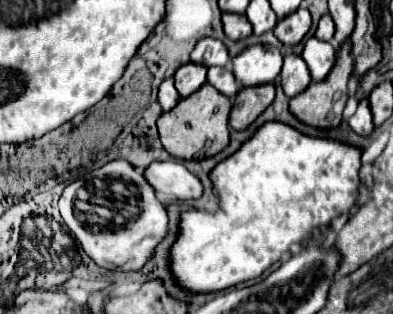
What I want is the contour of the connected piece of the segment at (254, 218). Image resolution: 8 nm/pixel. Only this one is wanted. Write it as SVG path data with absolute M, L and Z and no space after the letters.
M276 120L262 124L252 138L242 142L232 156L216 164L210 172L218 194L218 210L186 210L180 214L178 236L168 256L168 268L176 284L192 294L206 294L262 276L294 244L306 242L312 230L328 228L336 216L354 208L360 194L360 158L362 148L358 146L332 138L312 138Z

